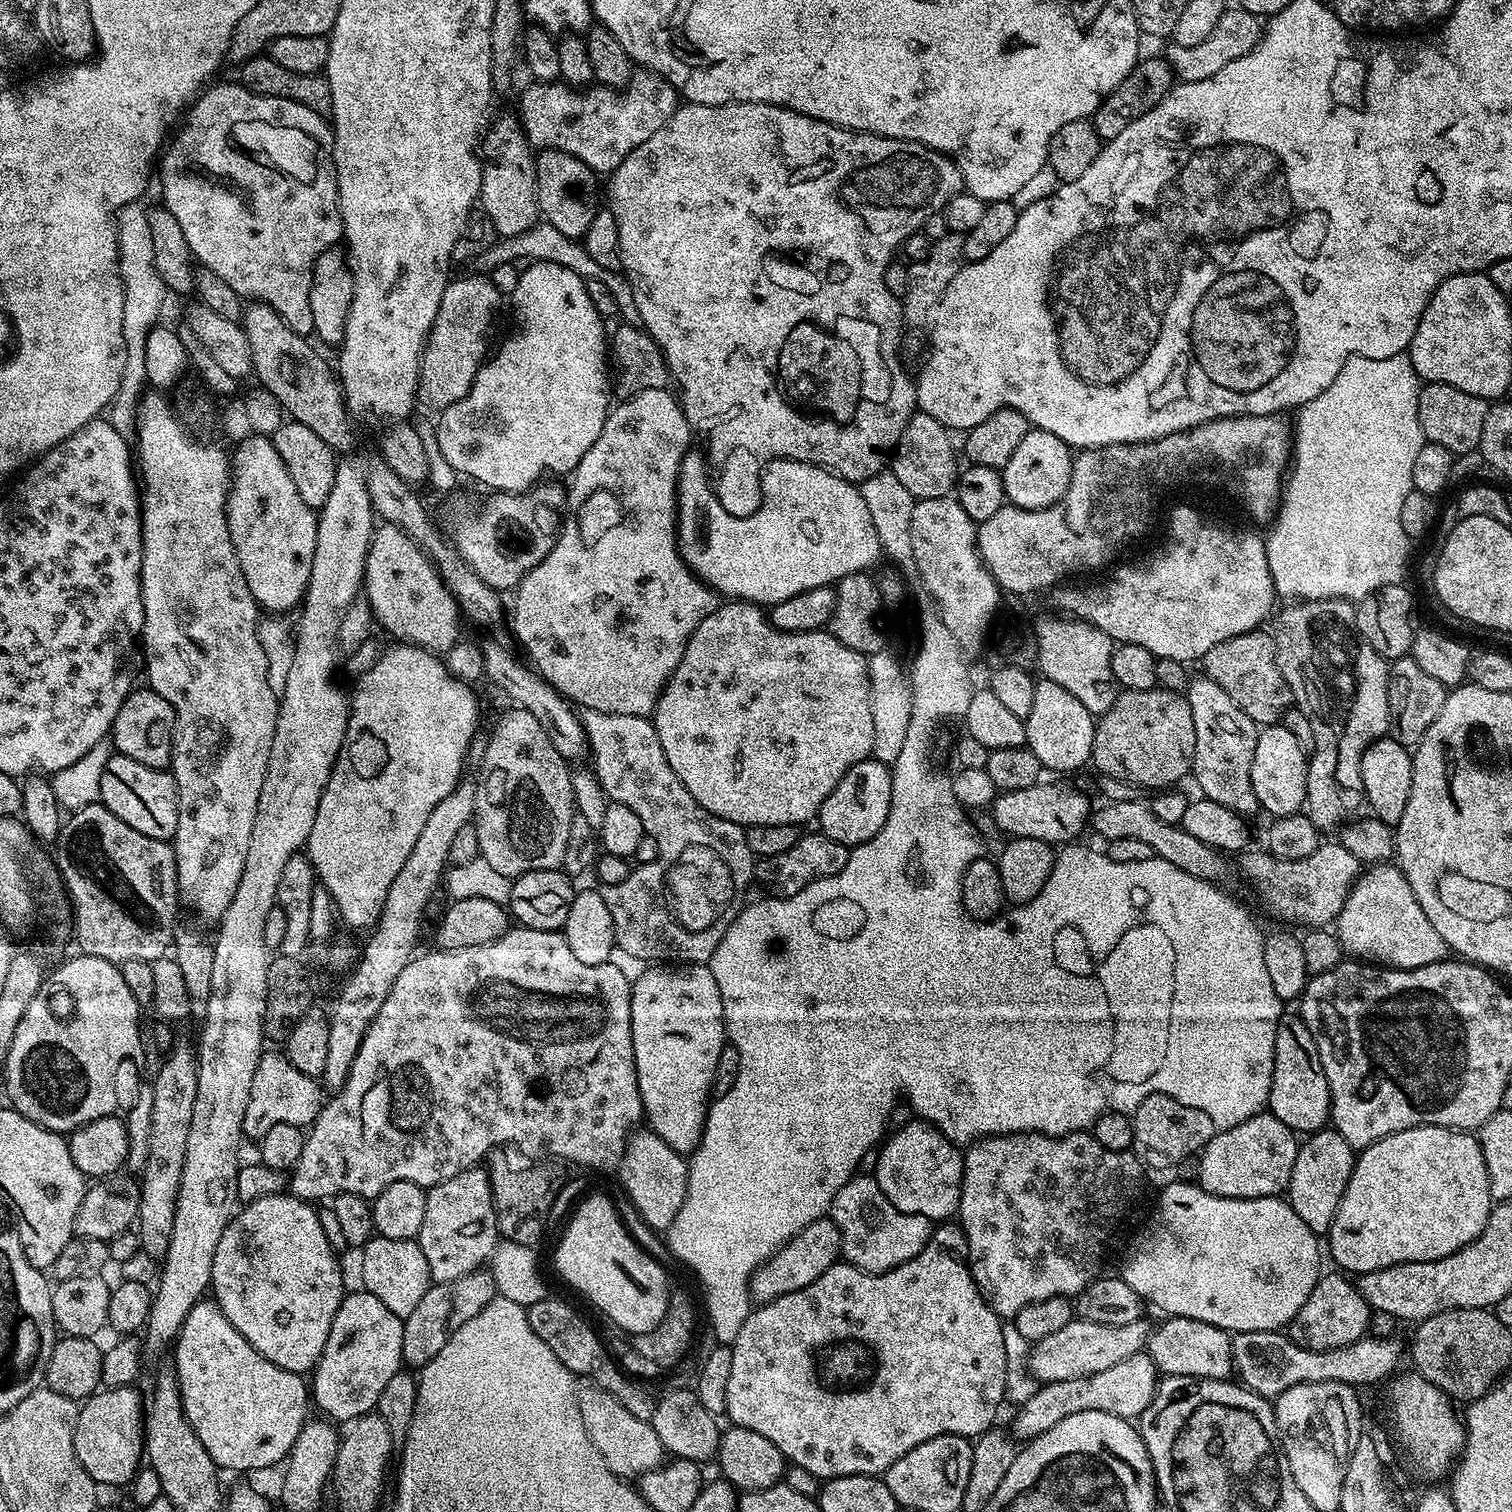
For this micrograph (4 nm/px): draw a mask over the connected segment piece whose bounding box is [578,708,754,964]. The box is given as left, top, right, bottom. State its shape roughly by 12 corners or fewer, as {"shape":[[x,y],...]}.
{"shape":[[580,708],[605,797],[658,842],[599,889],[616,947],[711,961],[754,884],[649,717]]}

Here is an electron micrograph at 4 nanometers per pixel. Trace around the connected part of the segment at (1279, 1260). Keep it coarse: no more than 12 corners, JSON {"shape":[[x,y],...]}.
{"shape":[[1177,1179],[1118,1268],[1168,1316],[1287,1329],[1322,1275],[1280,1196]]}

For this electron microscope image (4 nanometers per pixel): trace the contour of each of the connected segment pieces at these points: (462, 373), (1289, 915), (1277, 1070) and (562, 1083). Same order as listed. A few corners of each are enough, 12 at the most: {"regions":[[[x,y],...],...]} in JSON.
{"regions":[[[449,279],[420,357],[419,395],[466,398],[502,295]],[[1338,842],[1301,860],[1267,850],[1244,876],[1269,914],[1308,930],[1335,921],[1360,860]],[[1281,1015],[1266,1108],[1297,1134],[1329,1123],[1330,1086],[1306,1022]],[[563,931],[413,955],[291,1195],[508,1144],[615,1165],[633,981]]]}

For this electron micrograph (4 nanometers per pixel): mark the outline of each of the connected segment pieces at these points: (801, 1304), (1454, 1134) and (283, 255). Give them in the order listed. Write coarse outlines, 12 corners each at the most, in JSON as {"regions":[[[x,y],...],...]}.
{"regions":[[[933,1227],[753,1307],[727,1419],[821,1482],[975,1438],[1003,1323]],[[1423,1124],[1357,1155],[1326,1233],[1348,1274],[1434,1262],[1493,1207],[1479,1139]],[[213,83],[158,168],[195,263],[311,337],[332,125]]]}

